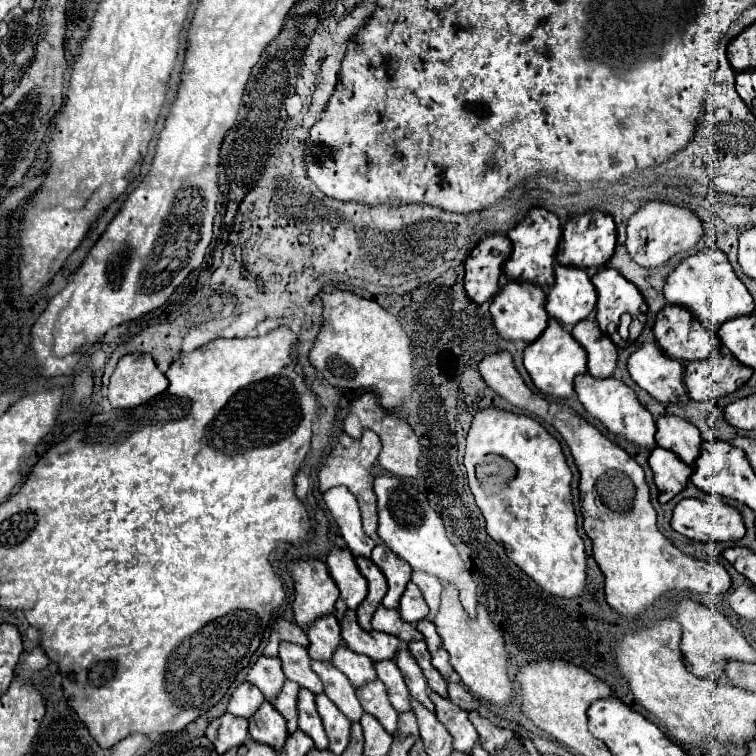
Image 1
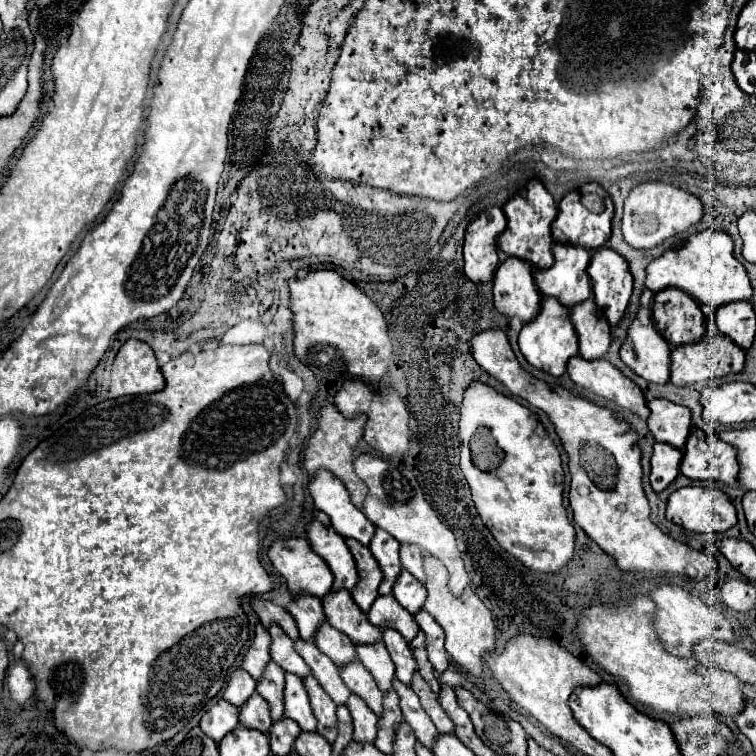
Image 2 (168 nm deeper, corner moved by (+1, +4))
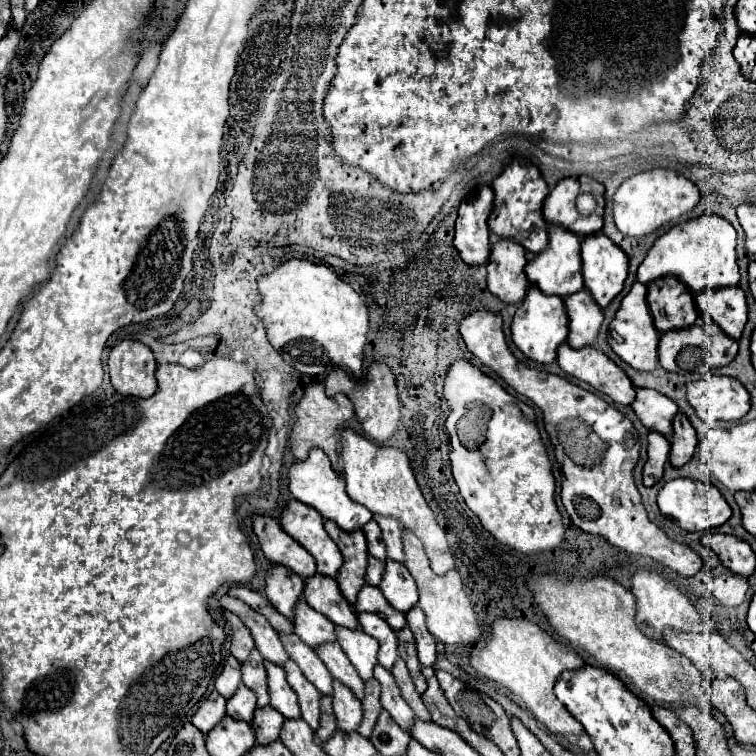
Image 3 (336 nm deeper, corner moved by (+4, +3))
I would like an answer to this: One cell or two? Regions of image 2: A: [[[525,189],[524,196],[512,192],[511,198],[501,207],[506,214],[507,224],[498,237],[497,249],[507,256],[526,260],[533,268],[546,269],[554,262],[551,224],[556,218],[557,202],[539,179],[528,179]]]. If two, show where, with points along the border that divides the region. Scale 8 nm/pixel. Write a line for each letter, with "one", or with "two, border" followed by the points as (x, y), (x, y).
A: one

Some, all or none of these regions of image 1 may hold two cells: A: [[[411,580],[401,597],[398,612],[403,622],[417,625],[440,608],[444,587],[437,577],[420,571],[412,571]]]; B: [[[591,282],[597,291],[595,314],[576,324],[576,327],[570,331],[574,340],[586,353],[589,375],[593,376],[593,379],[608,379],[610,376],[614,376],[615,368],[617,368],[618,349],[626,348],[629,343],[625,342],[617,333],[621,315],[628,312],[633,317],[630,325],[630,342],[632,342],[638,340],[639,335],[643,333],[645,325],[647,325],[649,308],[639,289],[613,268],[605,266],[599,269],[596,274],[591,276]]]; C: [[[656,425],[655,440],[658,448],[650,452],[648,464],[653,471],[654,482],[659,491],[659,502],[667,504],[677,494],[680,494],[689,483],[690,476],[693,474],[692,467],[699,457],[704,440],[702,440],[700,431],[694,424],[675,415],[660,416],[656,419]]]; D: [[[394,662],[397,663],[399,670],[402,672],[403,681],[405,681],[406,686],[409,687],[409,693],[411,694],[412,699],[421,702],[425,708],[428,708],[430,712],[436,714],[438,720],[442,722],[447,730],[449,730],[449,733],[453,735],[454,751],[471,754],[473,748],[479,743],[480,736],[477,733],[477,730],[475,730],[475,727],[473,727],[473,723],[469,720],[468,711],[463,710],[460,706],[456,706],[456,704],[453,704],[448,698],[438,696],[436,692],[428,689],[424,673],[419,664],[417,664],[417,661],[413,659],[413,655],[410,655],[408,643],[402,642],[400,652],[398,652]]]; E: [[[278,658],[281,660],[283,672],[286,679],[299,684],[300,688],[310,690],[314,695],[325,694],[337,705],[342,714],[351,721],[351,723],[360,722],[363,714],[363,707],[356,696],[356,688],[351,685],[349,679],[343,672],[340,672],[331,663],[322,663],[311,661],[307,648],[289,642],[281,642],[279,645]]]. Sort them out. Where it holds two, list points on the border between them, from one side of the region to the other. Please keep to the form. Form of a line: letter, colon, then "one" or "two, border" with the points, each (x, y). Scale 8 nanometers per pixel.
A: two, border (412, 582), (417, 584), (424, 602), (431, 612)
B: two, border (594, 315), (600, 329), (618, 348)
C: two, border (658, 447), (669, 449), (691, 467)
D: two, border (428, 689), (427, 694), (434, 705), (435, 712)
E: two, border (312, 661), (311, 669), (322, 683), (324, 693)

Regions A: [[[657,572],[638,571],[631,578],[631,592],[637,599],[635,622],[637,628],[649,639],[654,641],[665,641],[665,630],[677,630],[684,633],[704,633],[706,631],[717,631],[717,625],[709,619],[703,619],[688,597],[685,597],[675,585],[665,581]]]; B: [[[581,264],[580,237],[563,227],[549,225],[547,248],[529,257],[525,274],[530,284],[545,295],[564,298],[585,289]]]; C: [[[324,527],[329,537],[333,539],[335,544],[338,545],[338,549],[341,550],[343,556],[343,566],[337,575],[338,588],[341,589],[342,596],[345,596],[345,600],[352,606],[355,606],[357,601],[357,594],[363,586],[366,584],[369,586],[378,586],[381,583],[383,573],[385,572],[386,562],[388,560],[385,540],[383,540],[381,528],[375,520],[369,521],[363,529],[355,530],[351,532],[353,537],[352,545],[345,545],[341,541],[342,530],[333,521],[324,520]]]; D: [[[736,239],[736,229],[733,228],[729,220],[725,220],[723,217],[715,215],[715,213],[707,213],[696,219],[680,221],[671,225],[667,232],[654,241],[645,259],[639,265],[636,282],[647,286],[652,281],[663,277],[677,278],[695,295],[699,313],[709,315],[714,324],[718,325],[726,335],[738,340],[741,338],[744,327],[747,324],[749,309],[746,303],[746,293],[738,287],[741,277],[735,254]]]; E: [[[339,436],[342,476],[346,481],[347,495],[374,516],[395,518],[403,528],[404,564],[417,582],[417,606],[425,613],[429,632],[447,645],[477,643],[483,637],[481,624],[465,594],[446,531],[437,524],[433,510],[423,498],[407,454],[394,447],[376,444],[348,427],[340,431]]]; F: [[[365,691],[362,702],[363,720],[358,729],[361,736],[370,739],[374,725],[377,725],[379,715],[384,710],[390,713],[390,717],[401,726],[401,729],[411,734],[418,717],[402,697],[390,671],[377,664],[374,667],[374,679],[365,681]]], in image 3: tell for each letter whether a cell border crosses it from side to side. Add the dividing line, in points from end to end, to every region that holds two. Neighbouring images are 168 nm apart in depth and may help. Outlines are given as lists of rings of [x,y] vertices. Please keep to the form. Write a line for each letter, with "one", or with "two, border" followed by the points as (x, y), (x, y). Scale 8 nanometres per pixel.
A: one
B: one
C: two, border (362, 530), (367, 550), (367, 565), (364, 576), (366, 583)
D: two, border (737, 286), (728, 285), (722, 288), (706, 289), (695, 295)
E: two, border (403, 529), (410, 530), (419, 539), (433, 571), (443, 575), (455, 568)
F: two, border (374, 678), (380, 685), (380, 705), (383, 710)

